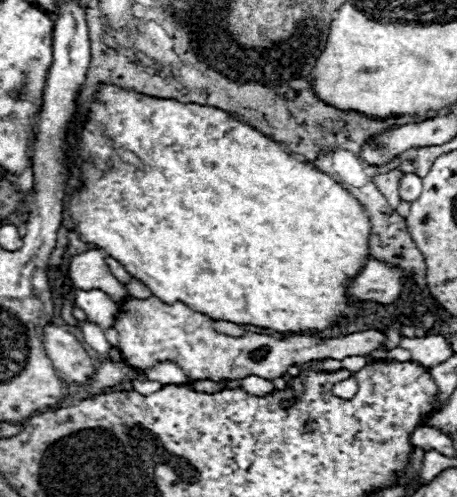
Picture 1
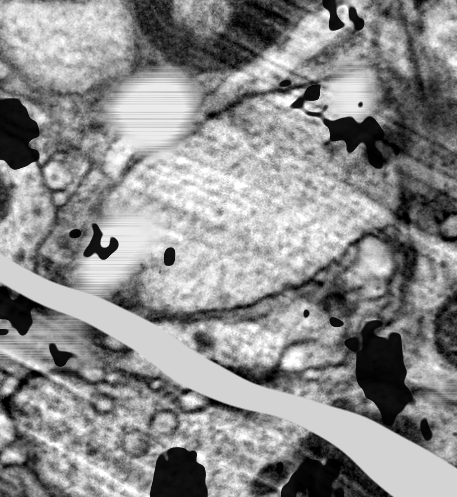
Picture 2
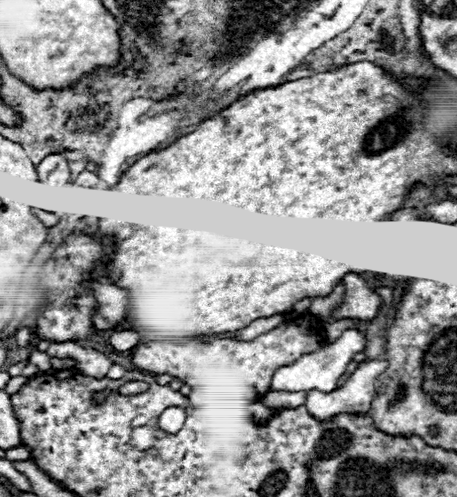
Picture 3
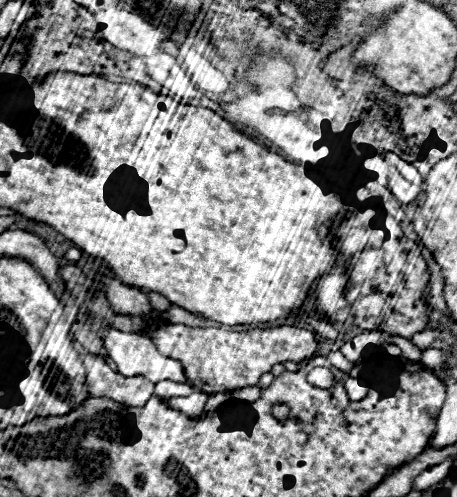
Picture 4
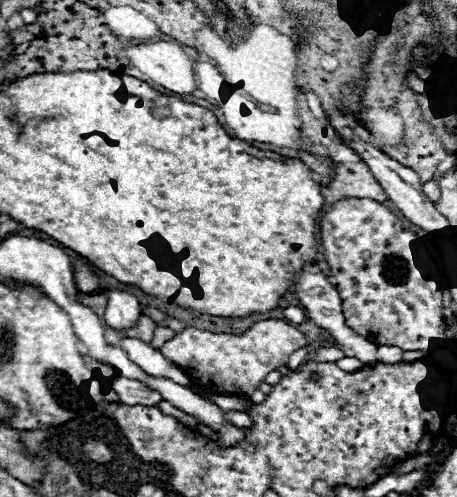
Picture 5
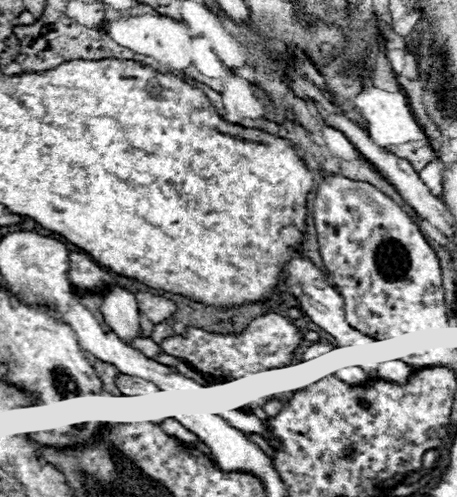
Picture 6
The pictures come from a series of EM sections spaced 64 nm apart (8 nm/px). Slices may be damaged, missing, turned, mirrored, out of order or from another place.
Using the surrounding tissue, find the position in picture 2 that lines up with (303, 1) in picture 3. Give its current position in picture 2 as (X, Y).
(304, 10)

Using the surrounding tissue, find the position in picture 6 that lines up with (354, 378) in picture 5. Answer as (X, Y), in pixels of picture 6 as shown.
(357, 390)

